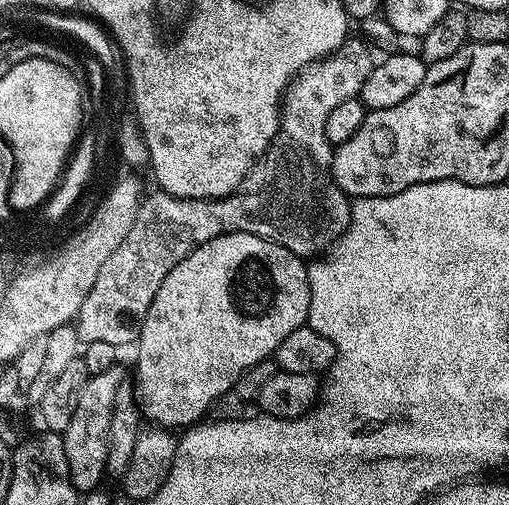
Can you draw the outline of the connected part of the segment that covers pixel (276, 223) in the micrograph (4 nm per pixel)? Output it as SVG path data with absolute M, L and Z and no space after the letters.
M349 37L345 39L333 55L321 60L312 68L305 70L299 76L296 82L293 82L290 90L287 92L286 100L282 105L282 116L280 119L280 134L276 136L272 146L264 152L262 158L257 162L256 166L252 168L250 175L256 184L252 188L241 189L234 192L233 195L228 195L225 199L178 199L173 195L166 195L163 193L155 193L143 200L140 205L140 212L136 214L134 225L130 225L130 233L126 233L126 241L122 241L122 245L118 245L118 249L114 249L114 253L110 253L110 257L106 257L106 265L102 265L102 270L98 273L97 279L94 280L94 289L90 289L90 293L86 297L86 301L82 301L82 309L80 314L74 320L76 332L80 334L81 340L84 343L93 343L94 341L106 341L109 345L114 345L118 349L124 349L127 343L135 344L140 338L140 327L144 324L146 313L150 309L150 301L154 301L154 293L158 293L158 285L162 285L162 281L166 281L166 273L170 273L170 269L174 269L174 265L178 265L178 261L182 261L194 249L198 249L206 241L210 241L219 235L229 235L230 233L250 233L257 235L263 239L274 241L278 245L282 245L286 249L290 249L290 253L301 257L309 257L308 255L316 255L312 257L320 257L320 255L329 250L337 241L342 238L348 231L348 226L352 223L352 205L350 197L345 193L339 185L336 184L336 179L332 176L332 152L334 150L333 144L328 142L326 137L326 121L330 117L330 113L338 104L347 99L357 98L362 89L362 85L366 85L366 77L370 77L374 66L374 58L372 59L373 48L369 46L363 38Z

